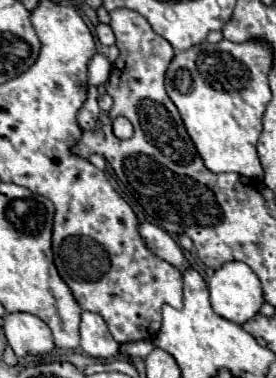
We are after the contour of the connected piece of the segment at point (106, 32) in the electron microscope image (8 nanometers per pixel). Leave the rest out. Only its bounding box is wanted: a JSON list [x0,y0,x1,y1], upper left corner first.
[96,23,116,45]

